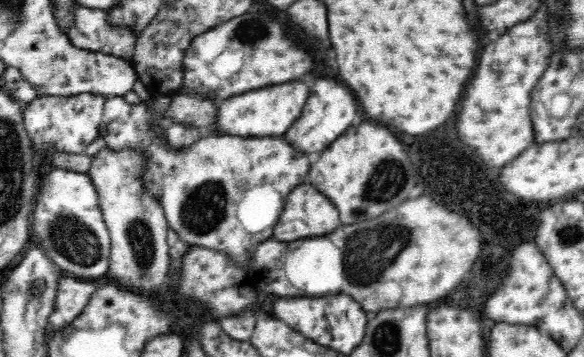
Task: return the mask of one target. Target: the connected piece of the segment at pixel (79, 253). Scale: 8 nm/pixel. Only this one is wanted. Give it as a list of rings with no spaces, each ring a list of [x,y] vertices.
[[[59,168],[40,179],[39,192],[35,198],[31,220],[31,232],[43,241],[46,251],[65,270],[69,276],[93,280],[109,273],[111,256],[111,238],[104,222],[98,191],[93,178],[88,173]]]

